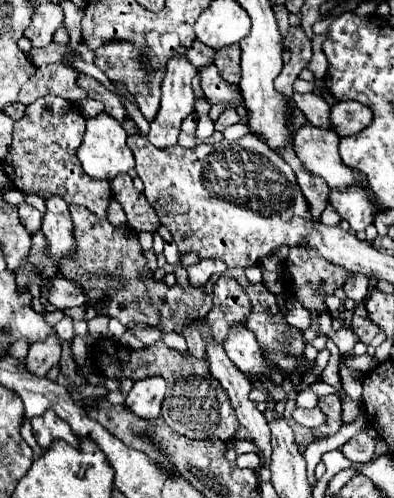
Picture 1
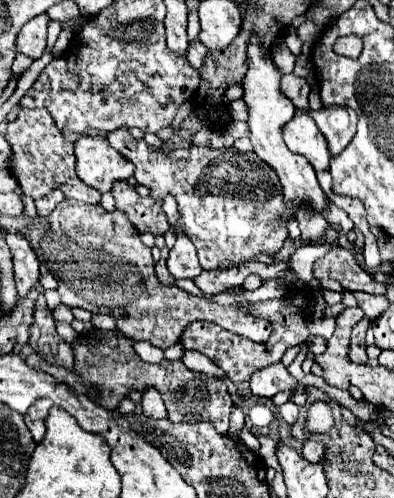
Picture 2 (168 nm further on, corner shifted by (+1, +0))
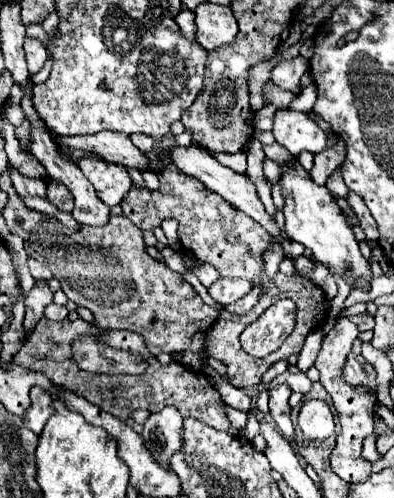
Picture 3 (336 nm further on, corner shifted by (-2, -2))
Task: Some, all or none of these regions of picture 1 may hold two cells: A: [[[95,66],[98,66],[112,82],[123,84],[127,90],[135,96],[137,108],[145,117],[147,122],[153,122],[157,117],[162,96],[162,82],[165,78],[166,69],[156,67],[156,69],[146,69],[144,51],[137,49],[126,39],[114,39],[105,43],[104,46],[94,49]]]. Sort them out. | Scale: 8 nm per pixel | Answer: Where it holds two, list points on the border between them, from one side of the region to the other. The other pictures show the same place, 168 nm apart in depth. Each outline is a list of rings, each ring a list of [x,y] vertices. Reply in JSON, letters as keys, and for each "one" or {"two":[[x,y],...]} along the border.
{"A":"one"}

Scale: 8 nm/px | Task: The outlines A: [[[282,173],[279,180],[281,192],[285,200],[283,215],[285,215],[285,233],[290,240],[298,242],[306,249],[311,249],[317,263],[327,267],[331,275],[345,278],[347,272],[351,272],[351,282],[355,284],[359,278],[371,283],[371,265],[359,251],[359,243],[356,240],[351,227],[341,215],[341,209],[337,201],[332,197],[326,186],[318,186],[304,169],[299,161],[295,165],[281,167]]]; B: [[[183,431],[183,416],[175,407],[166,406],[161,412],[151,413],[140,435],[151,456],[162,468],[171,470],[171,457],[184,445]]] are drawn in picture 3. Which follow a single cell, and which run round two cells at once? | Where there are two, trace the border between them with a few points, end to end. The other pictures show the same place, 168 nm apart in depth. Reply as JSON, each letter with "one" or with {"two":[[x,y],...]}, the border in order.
{"A":"one","B":"one"}

